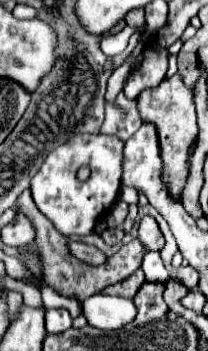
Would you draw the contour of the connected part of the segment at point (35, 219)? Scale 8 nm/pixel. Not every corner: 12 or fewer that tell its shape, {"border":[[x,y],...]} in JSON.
{"border":[[19,196],[33,222],[45,282],[79,302],[131,276],[145,256],[139,240],[109,262],[89,266],[69,252],[67,238]]}

